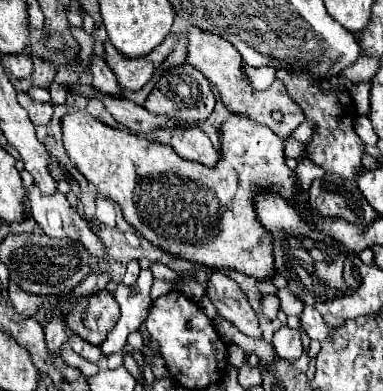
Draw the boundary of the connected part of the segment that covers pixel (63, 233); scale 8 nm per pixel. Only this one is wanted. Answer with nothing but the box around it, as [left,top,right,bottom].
[28,185,106,257]

